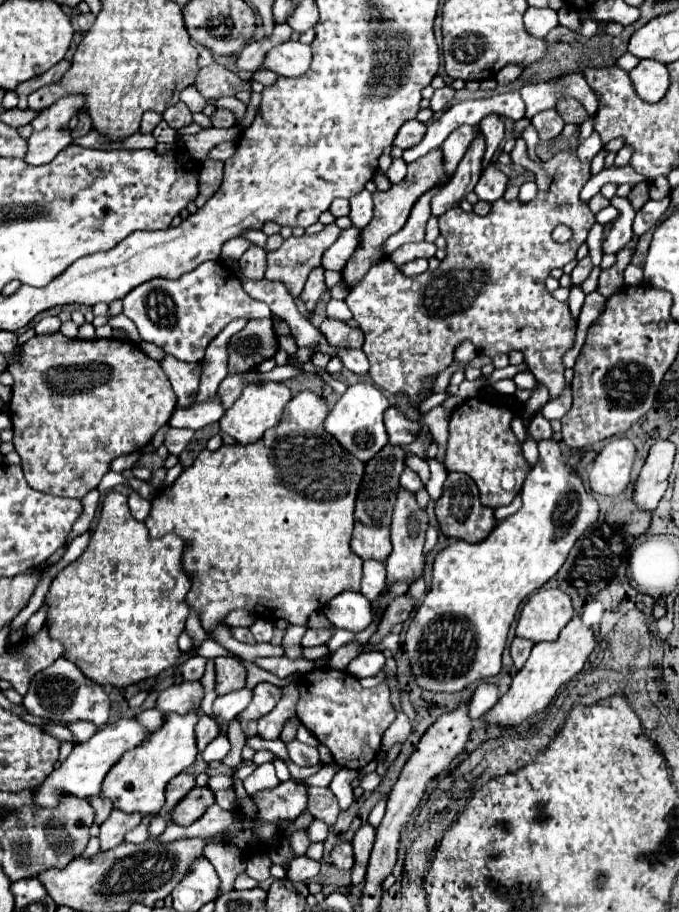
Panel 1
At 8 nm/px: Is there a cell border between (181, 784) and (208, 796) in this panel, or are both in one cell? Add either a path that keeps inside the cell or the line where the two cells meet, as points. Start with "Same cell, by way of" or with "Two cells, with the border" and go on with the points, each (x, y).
Two cells, with the border (169, 813), (190, 791), (192, 791), (192, 789), (194, 789), (194, 787), (197, 787)

